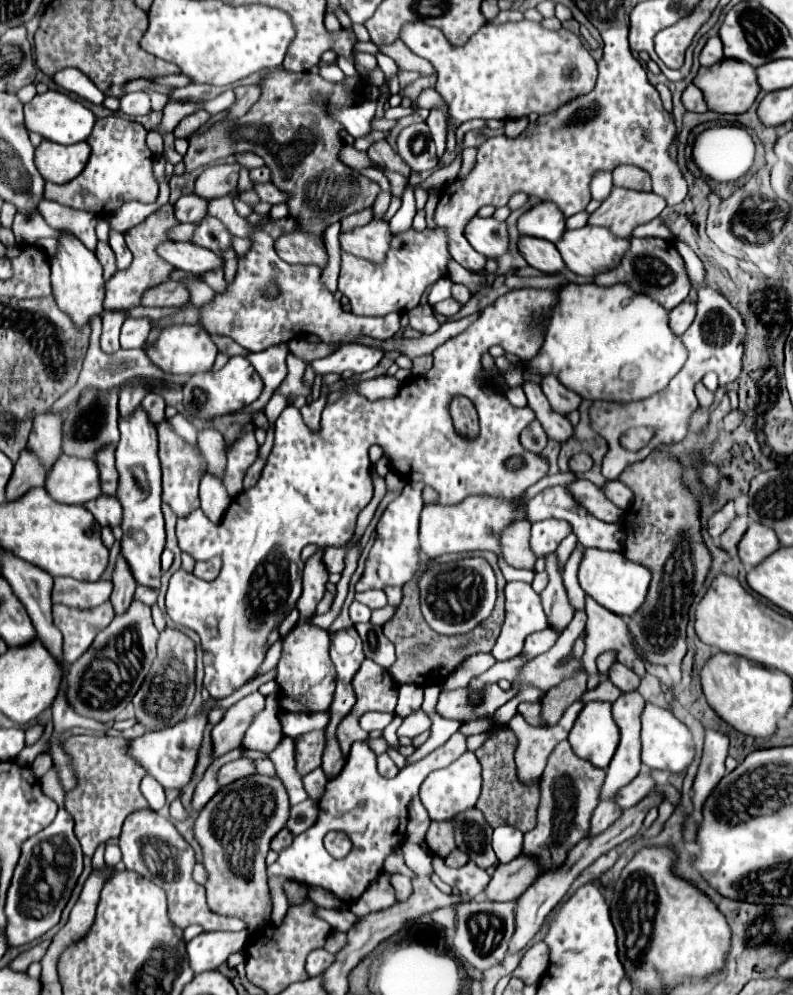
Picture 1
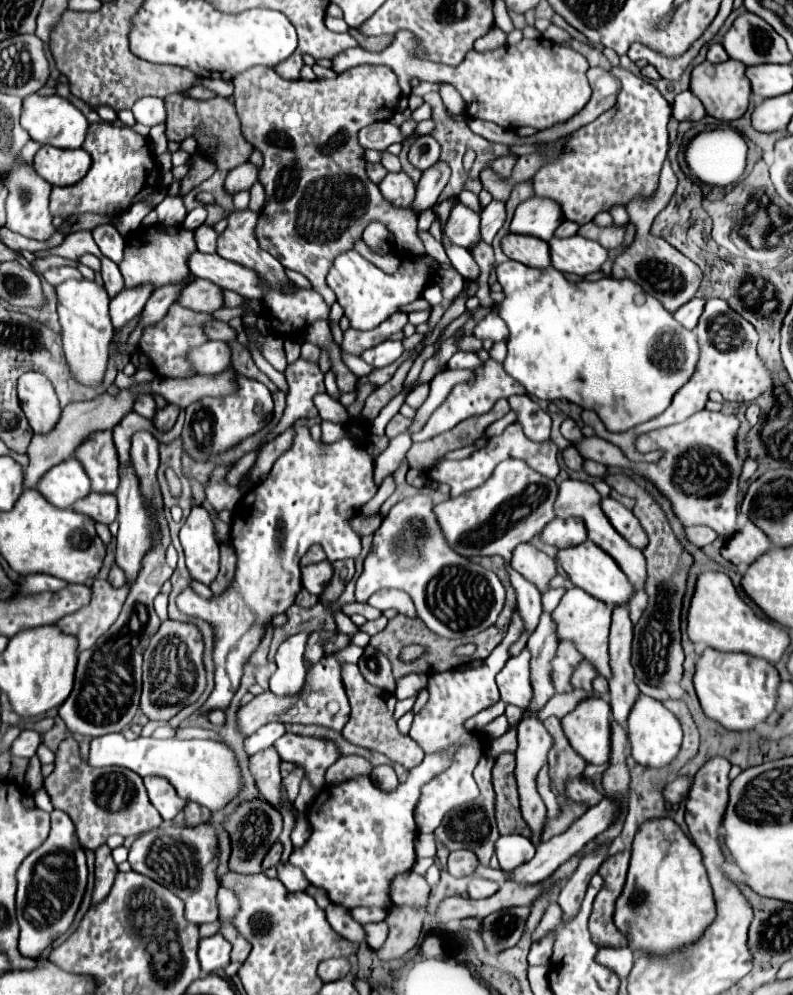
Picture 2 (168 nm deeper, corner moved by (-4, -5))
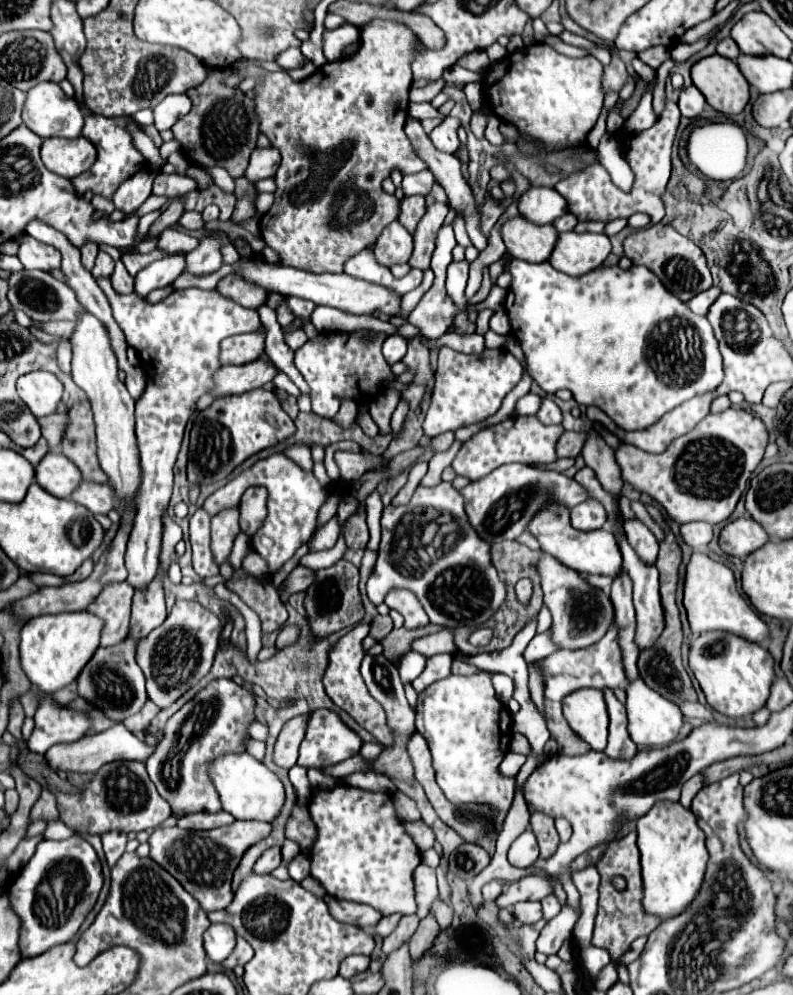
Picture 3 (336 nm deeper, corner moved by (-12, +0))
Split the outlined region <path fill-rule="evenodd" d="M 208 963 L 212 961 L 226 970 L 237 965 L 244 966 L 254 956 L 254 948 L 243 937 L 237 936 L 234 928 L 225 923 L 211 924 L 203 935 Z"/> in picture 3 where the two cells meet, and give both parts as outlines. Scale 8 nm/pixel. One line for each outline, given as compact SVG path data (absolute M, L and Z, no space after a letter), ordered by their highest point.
M225 923L211 924L204 932L203 944L208 963L212 961L217 966L227 959L234 951L237 943L237 935L230 925Z
M237 936L237 943L235 945L234 951L232 951L232 954L227 957L227 959L222 961L220 967L226 970L232 970L237 965L244 966L245 963L248 963L248 961L252 959L254 953L255 951L252 945L245 941L243 937Z

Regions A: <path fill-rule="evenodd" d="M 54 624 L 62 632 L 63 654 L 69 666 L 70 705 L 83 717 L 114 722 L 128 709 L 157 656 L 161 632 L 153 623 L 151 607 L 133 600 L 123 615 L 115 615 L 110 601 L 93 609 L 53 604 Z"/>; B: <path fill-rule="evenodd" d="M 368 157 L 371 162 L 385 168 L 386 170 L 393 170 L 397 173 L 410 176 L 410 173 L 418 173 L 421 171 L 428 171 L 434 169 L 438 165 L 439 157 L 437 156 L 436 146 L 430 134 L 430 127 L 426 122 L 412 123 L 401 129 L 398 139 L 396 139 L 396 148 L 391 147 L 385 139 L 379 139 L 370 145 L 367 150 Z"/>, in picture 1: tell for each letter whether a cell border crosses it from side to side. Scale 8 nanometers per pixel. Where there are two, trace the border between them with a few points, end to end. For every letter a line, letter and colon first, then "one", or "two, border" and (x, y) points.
A: two, border (115, 615), (89, 644), (87, 651), (69, 666)
B: two, border (395, 148), (400, 160), (411, 171)

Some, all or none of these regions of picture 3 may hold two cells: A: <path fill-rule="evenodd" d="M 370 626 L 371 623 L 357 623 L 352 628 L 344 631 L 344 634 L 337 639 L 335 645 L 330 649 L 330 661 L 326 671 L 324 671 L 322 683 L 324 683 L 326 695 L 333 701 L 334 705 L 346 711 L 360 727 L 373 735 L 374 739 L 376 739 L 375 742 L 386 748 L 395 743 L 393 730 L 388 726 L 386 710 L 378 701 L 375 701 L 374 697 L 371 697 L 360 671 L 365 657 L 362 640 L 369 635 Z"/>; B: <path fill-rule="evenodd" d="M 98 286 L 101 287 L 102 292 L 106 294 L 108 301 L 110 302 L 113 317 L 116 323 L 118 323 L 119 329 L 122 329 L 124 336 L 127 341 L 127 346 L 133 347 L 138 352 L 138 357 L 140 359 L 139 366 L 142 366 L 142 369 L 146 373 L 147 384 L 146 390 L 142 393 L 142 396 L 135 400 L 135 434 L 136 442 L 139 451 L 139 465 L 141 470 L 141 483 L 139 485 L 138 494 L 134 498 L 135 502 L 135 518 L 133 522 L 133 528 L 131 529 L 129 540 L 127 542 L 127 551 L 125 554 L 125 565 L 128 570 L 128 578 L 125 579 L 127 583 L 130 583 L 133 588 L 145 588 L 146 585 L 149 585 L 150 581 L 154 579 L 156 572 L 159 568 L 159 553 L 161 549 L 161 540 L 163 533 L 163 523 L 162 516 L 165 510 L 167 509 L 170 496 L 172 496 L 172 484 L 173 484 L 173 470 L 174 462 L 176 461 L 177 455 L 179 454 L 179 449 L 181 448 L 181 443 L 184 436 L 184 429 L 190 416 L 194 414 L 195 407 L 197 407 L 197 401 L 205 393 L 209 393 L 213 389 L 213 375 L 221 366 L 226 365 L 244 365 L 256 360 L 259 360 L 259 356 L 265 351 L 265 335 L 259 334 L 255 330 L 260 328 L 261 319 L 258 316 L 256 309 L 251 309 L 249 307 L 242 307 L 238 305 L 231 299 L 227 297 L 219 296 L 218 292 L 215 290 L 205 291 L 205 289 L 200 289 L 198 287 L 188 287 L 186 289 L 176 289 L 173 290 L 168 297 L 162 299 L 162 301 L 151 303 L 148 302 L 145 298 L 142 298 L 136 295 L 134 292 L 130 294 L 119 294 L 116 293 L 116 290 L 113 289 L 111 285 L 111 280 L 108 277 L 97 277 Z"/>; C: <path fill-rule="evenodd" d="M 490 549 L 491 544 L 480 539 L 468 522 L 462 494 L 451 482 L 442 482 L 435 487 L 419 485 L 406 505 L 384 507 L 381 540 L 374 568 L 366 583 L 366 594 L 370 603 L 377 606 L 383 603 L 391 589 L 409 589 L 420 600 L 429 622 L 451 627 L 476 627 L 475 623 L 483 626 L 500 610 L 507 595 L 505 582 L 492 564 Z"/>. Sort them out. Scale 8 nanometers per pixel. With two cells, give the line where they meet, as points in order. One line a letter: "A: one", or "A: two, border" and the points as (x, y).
A: one
B: two, border (255, 331), (232, 334), (224, 338), (219, 343), (218, 359), (221, 365)
C: one

